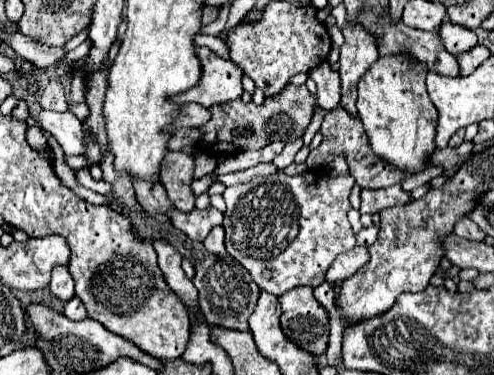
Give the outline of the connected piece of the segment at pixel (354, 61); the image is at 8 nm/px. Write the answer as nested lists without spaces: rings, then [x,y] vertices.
[[[346,23],[342,33],[346,41],[340,49],[340,103],[352,117],[358,117],[356,85],[360,75],[378,59],[378,49],[374,47],[374,37],[358,23]]]

